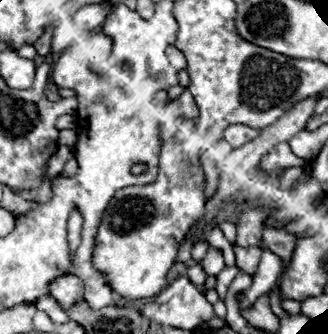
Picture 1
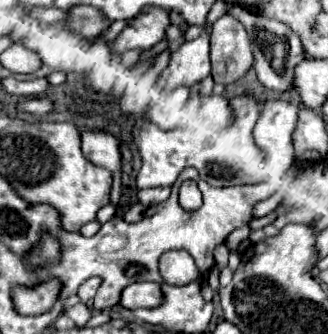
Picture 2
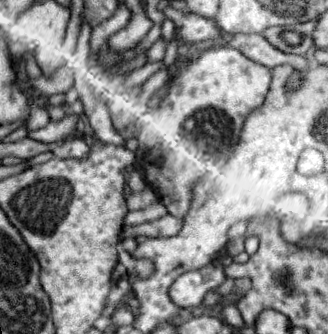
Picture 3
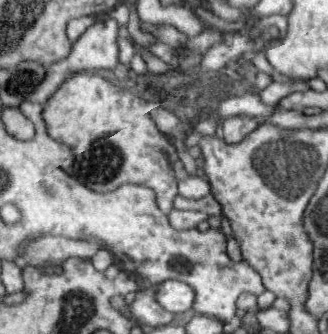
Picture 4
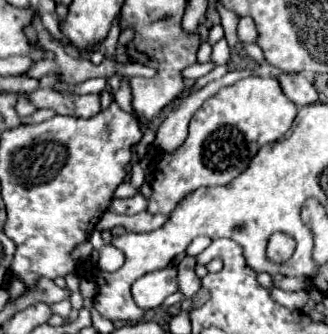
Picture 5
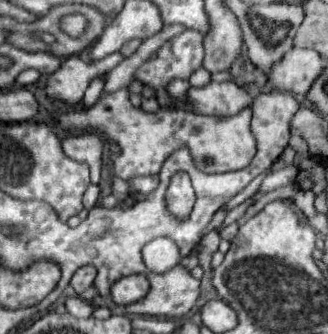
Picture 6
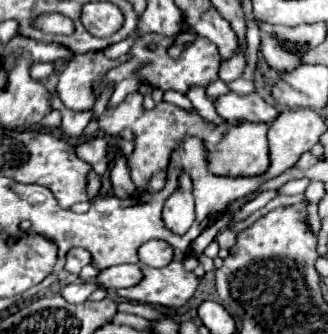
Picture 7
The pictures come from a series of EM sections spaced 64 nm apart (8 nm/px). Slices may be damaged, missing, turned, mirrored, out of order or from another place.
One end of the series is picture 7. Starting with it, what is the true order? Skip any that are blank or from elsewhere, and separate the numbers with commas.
7, 6, 2, 1, 4, 3, 5

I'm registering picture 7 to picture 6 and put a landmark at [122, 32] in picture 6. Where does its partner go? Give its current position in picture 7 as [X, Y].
[145, 29]

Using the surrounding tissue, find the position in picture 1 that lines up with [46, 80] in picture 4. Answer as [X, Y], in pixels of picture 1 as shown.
[126, 313]

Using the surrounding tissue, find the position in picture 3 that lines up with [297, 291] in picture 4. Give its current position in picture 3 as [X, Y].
[72, 329]

